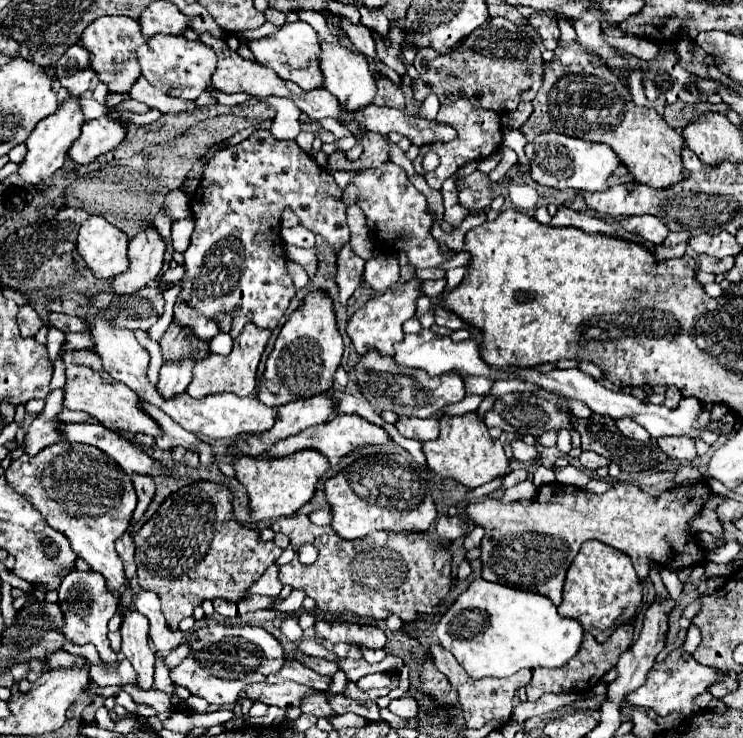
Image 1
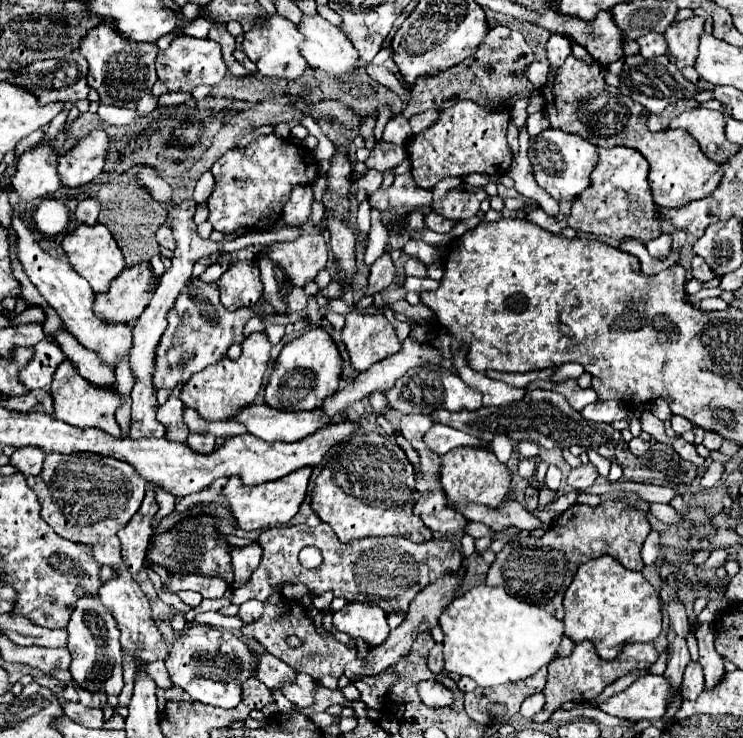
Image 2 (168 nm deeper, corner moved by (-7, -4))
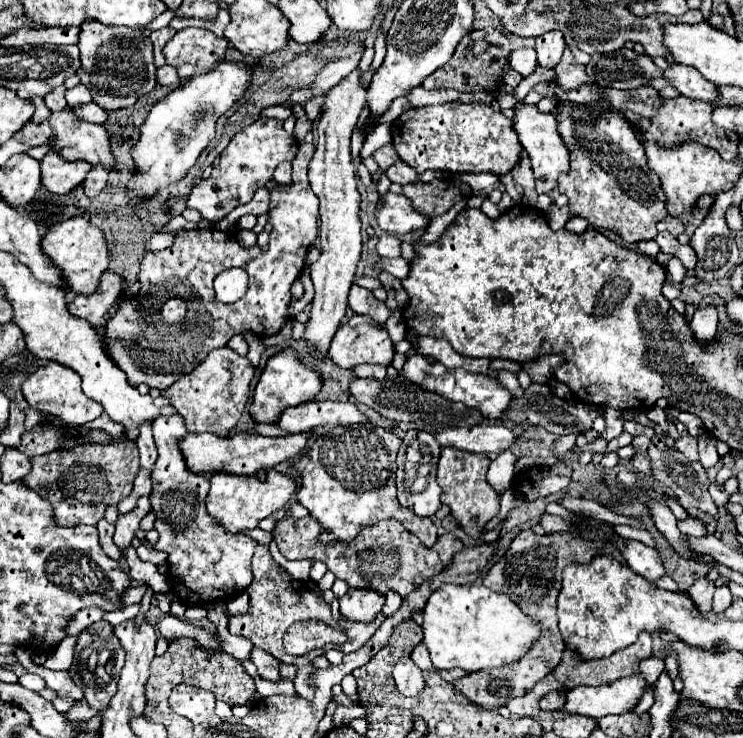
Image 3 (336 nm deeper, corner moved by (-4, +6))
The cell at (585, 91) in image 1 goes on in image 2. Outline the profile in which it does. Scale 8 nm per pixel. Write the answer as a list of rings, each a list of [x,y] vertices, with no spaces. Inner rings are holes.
[[[568,56],[566,62],[560,68],[550,70],[548,82],[542,86],[544,112],[550,120],[550,126],[572,132],[572,134],[578,134],[584,140],[590,140],[594,146],[602,146],[602,148],[626,146],[626,148],[638,150],[650,164],[648,180],[650,180],[650,186],[652,186],[654,202],[660,208],[680,208],[680,206],[684,206],[692,200],[700,200],[700,198],[706,198],[708,194],[712,194],[716,190],[716,186],[720,186],[720,178],[722,178],[720,164],[710,160],[700,150],[700,144],[686,130],[650,132],[646,128],[646,110],[644,110],[644,106],[640,106],[632,98],[624,98],[624,94],[620,94],[620,90],[612,90],[612,86],[608,86],[604,82],[604,74],[606,74],[606,68],[602,68],[598,62],[586,66],[584,62],[576,60],[574,56]]]

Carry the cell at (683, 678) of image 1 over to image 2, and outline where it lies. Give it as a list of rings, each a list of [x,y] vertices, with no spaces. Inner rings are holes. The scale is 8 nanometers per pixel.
[[[642,676],[638,678],[630,688],[624,692],[604,700],[598,704],[598,708],[606,714],[624,718],[624,720],[654,720],[662,718],[668,702],[672,698],[670,684],[664,676]]]

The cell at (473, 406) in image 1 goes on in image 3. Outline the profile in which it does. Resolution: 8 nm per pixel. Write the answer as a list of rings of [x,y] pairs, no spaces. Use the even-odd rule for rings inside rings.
[[[407,430],[405,438],[403,438],[403,444],[399,448],[397,472],[395,472],[399,504],[413,510],[421,518],[435,516],[435,512],[443,506],[443,502],[439,500],[441,488],[435,482],[439,450],[441,450],[441,446],[435,442],[435,438],[429,432],[423,432],[423,430]]]

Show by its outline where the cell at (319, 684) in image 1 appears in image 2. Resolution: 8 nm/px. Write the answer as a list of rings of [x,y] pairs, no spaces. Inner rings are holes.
[[[268,652],[260,654],[260,666],[256,666],[256,678],[268,688],[280,688],[280,686],[292,684],[294,676],[296,676],[296,670],[280,662],[276,656]]]

